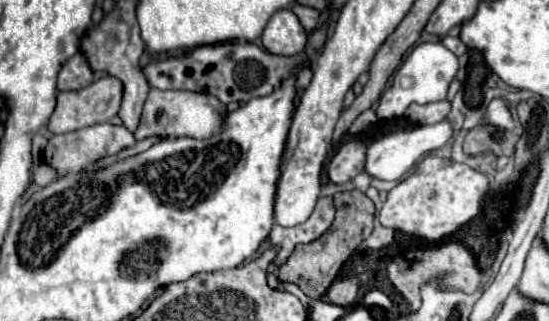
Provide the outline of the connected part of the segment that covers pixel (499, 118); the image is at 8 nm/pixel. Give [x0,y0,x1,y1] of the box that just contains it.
[484,98,514,130]

